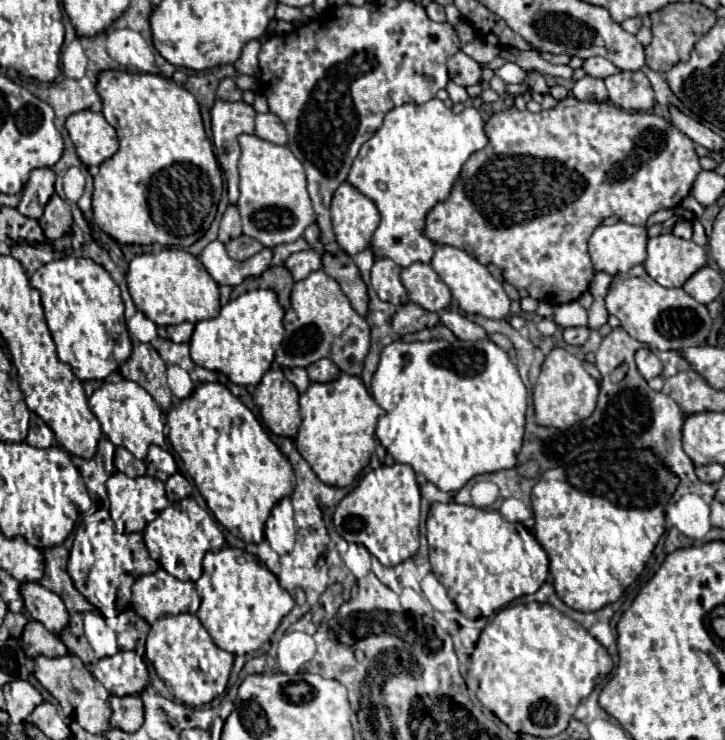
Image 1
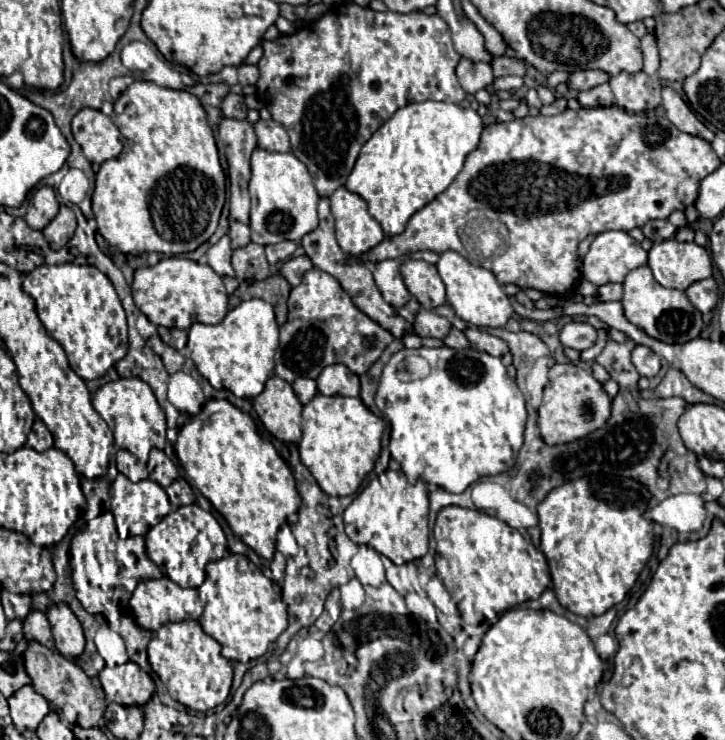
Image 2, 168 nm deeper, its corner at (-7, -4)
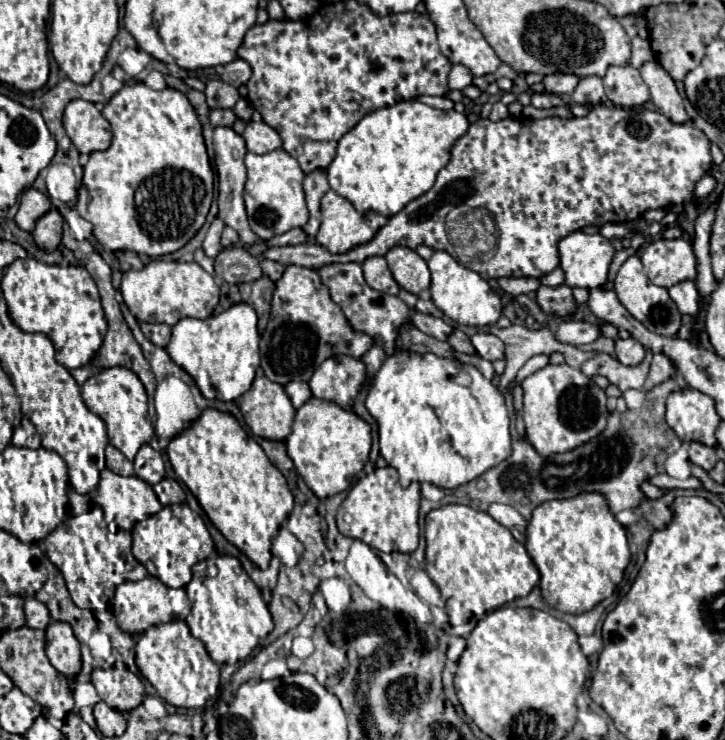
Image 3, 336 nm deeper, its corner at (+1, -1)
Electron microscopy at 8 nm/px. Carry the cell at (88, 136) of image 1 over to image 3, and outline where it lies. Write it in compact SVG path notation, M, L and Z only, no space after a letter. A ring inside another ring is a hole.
M72 100L64 110L64 128L72 144L82 152L106 150L112 142L108 120L100 114L96 104L86 100Z

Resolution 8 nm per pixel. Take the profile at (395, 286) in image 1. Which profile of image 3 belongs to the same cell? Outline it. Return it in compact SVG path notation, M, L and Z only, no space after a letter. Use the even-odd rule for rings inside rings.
M370 256L370 258L366 258L364 264L362 264L362 270L364 270L366 282L374 290L386 292L386 294L394 294L394 296L400 292L400 286L394 280L394 276L388 270L388 264L386 264L386 260L382 256Z

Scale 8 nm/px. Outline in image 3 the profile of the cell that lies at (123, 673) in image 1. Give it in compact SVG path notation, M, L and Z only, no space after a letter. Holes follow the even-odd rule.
M98 668L92 672L92 684L98 696L120 712L130 712L144 700L144 684L128 668Z

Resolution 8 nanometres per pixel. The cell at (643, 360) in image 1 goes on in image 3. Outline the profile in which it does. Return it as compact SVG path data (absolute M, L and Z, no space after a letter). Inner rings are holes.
M634 338L616 340L616 358L626 366L636 366L644 360L644 346Z

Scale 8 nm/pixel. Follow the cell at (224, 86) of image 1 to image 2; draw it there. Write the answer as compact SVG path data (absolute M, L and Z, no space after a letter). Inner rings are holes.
M228 93L224 103L222 103L222 113L224 117L234 117L234 119L244 119L246 117L246 103L244 103L244 95L236 95L236 93Z

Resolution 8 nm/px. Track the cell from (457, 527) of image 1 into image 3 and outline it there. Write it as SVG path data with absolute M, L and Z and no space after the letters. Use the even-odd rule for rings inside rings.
M448 504L436 510L430 510L426 516L426 572L432 582L438 586L442 600L446 602L446 612L450 618L450 626L460 624L476 624L484 618L486 612L512 602L514 598L528 596L530 590L540 582L538 568L534 566L532 558L528 556L526 548L514 540L508 528L498 524L488 512L462 506L462 504Z

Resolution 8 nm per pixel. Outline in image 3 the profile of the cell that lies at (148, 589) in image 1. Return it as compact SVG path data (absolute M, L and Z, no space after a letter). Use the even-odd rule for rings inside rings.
M146 576L138 582L124 582L116 586L114 592L114 616L118 626L128 634L140 634L154 624L170 622L170 620L184 620L190 614L190 602L184 588L168 588L158 578Z

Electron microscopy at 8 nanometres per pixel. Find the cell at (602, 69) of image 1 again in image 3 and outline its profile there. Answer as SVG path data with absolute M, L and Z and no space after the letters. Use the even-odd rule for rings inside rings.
M552 74L552 76L544 76L542 84L544 84L546 92L562 96L562 94L572 94L578 80L580 78L574 76L574 74Z

